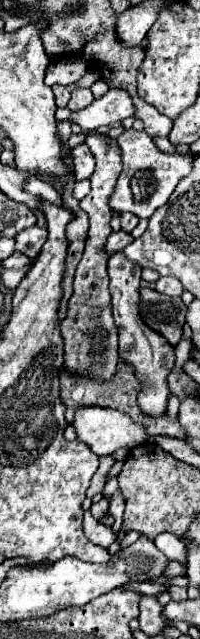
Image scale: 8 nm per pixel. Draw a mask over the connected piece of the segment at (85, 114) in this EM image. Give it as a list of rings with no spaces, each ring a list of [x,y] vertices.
[[[109,90],[103,98],[93,100],[91,106],[73,112],[69,108],[59,108],[59,122],[79,124],[85,132],[97,130],[101,126],[113,126],[135,114],[131,96],[125,90]]]

